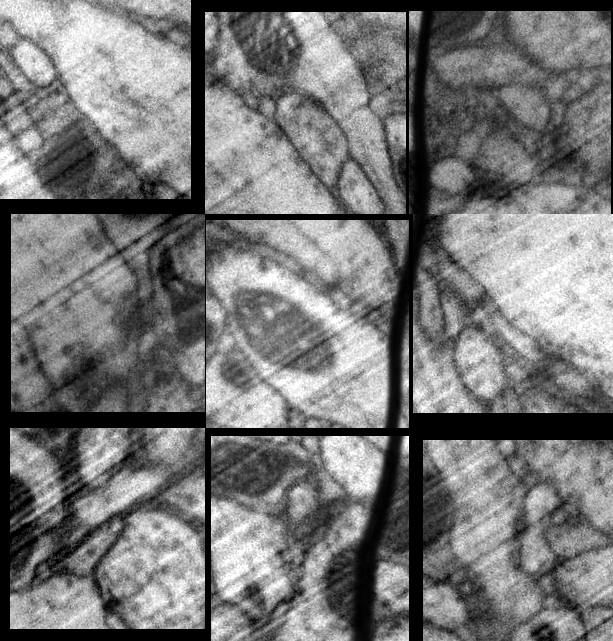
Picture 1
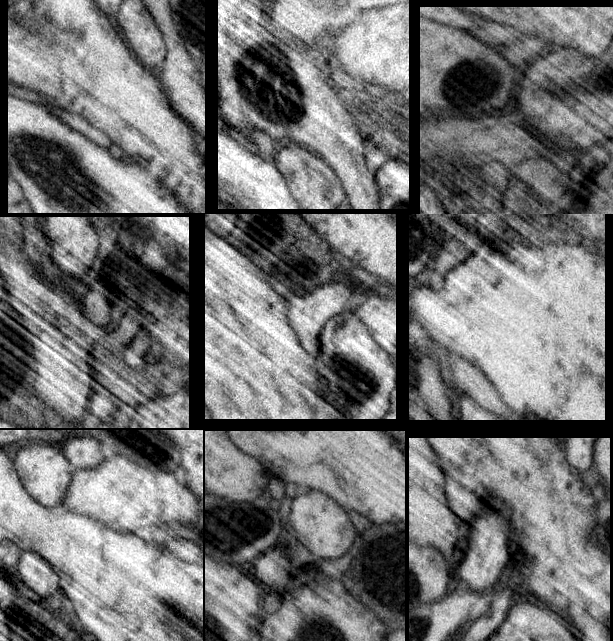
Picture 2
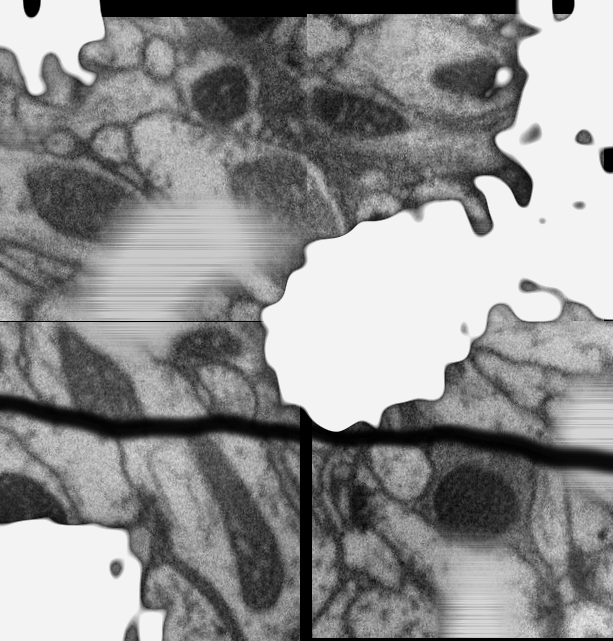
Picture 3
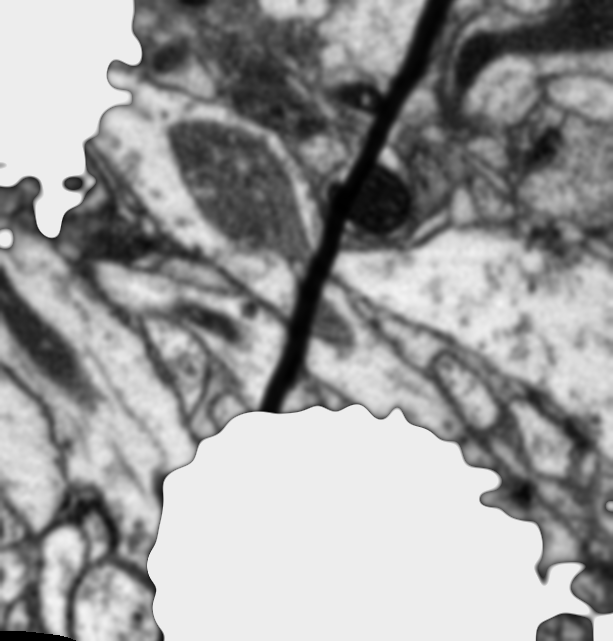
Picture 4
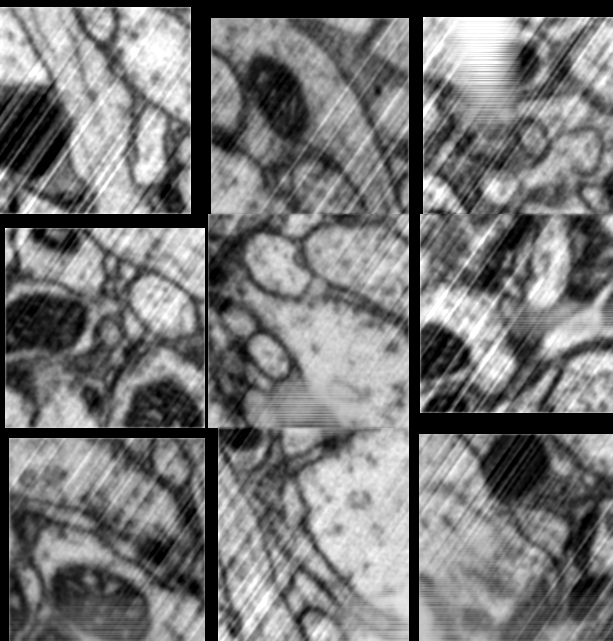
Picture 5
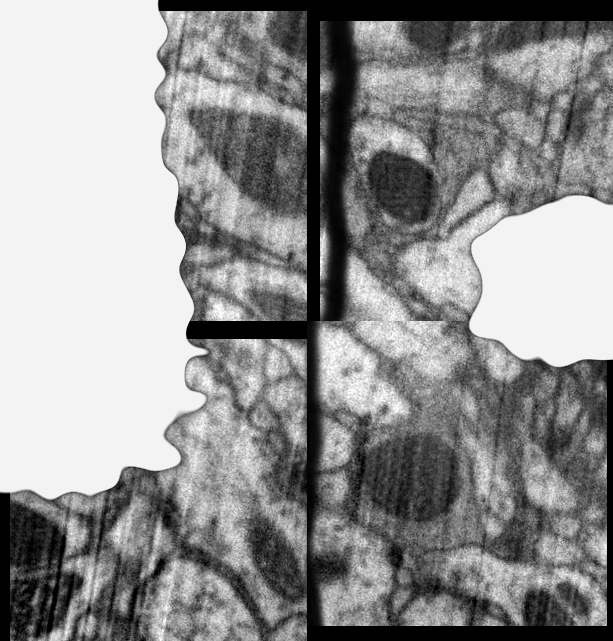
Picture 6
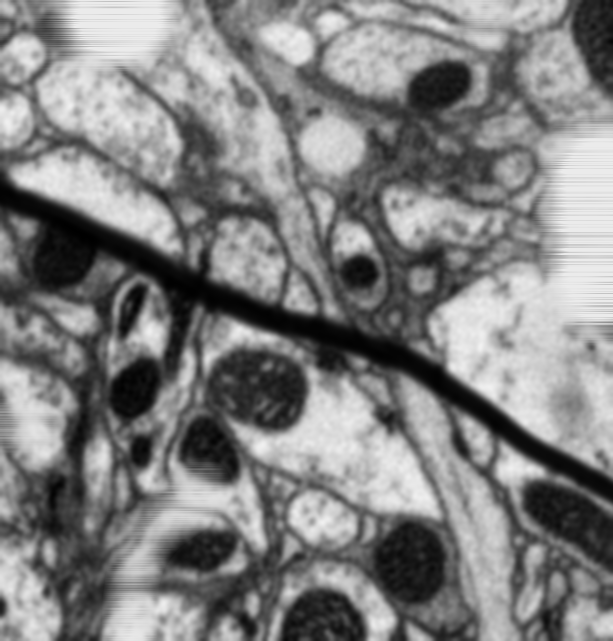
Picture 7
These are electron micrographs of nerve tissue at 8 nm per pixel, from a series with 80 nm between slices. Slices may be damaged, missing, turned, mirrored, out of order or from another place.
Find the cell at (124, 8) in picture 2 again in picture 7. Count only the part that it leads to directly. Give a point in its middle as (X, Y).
(299, 305)

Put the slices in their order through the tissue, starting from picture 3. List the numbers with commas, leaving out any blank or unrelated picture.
3, 4, 6, 2, 1, 5, 7

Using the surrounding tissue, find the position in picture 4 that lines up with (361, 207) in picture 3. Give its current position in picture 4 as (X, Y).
(321, 176)

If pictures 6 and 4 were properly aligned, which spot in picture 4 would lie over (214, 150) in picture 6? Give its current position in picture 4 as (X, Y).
(184, 164)

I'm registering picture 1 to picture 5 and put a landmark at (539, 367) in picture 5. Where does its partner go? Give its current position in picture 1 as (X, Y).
(103, 520)

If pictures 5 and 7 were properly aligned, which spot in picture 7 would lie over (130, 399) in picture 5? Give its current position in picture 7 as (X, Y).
(285, 619)

